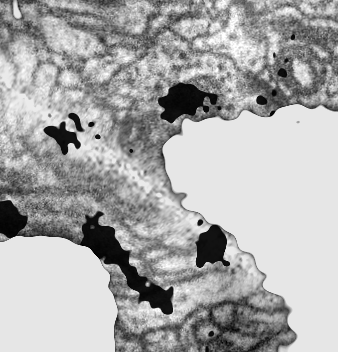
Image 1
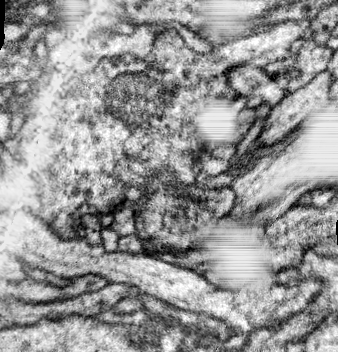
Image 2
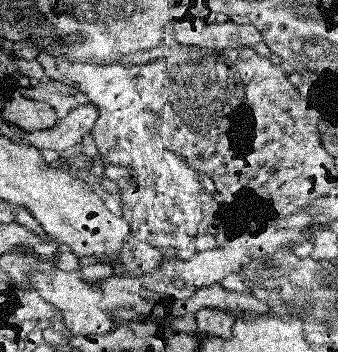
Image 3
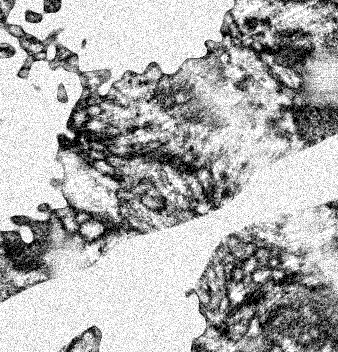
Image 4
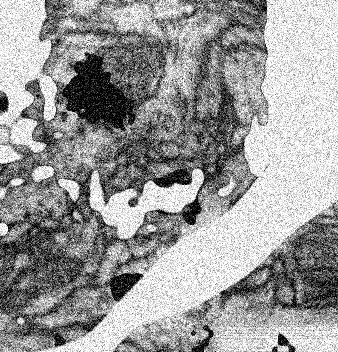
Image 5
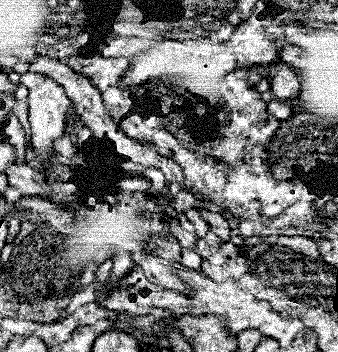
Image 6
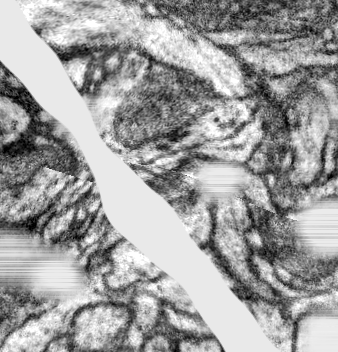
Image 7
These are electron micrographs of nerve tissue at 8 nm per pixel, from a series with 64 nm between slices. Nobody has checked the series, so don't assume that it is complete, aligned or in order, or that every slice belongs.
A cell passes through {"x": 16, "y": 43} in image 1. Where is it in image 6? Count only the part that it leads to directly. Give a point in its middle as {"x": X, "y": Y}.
{"x": 49, "y": 107}

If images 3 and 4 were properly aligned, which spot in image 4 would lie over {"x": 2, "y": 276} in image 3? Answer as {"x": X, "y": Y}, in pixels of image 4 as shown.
{"x": 14, "y": 241}

